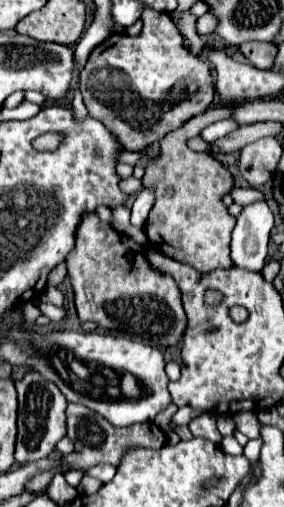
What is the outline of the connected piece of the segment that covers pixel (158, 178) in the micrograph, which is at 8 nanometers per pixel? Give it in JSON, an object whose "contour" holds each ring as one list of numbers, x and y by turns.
{"contour":[[208,108,204,114,198,114,180,126,180,130,164,136,160,140,160,152,148,160,146,172,142,176,142,186,154,190,156,196,156,202,144,224,148,244,168,258,194,266,200,274,232,266,230,234,236,218,228,214,226,206,222,204,222,194,234,186,234,180,216,158,206,152,190,150,186,140,198,136,208,124,230,116,228,108]]}

